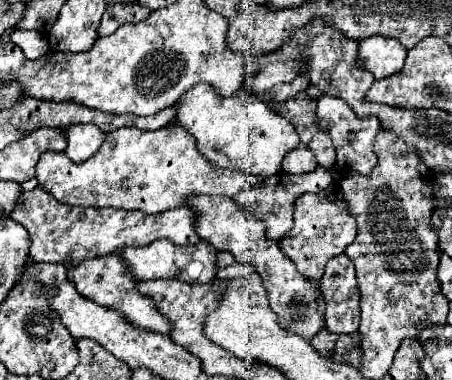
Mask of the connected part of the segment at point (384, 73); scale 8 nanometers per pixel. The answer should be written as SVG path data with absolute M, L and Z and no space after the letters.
M369 36L359 42L357 50L357 66L369 70L377 80L389 78L401 70L407 56L407 48L397 42L397 38L389 36Z

